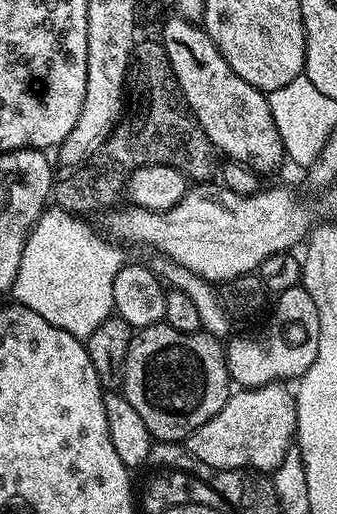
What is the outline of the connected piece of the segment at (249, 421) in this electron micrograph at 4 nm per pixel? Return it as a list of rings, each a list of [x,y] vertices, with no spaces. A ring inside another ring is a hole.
[[[280,383],[241,388],[202,427],[186,439],[190,455],[210,463],[212,469],[268,469],[274,471],[293,448],[296,435],[296,398]]]

